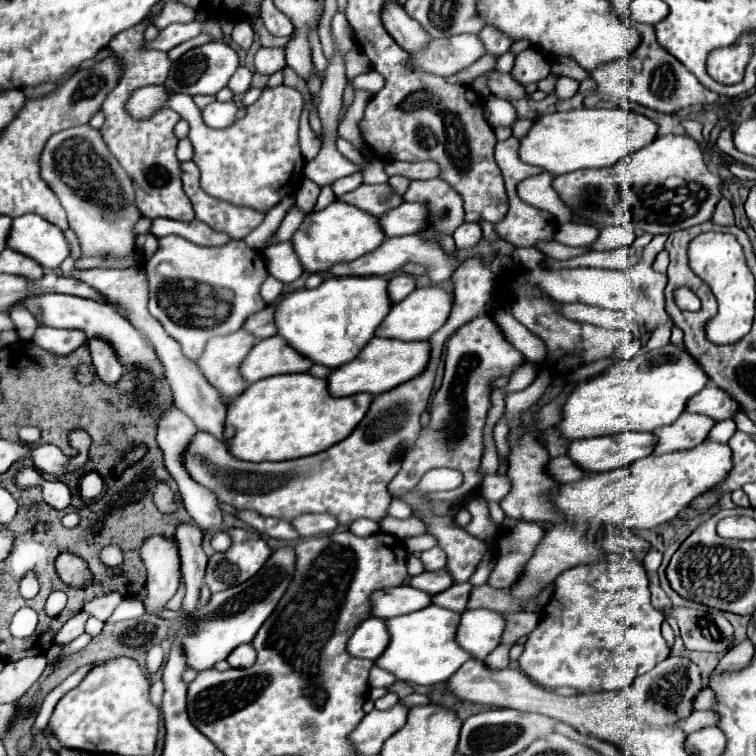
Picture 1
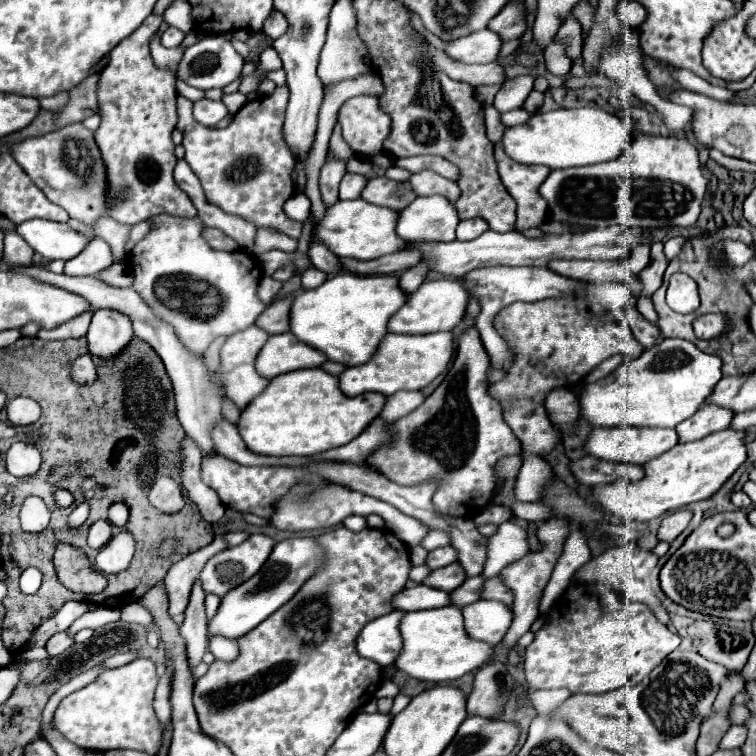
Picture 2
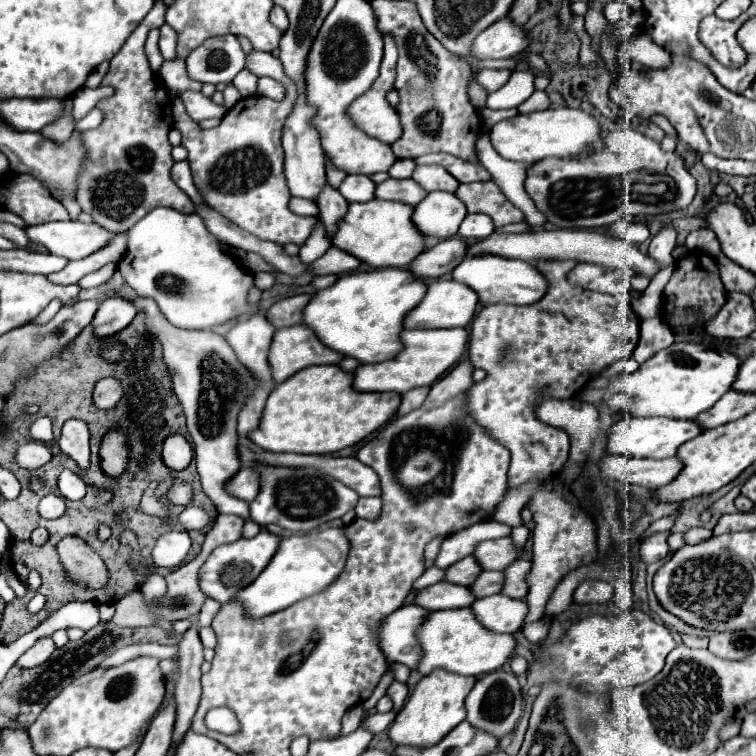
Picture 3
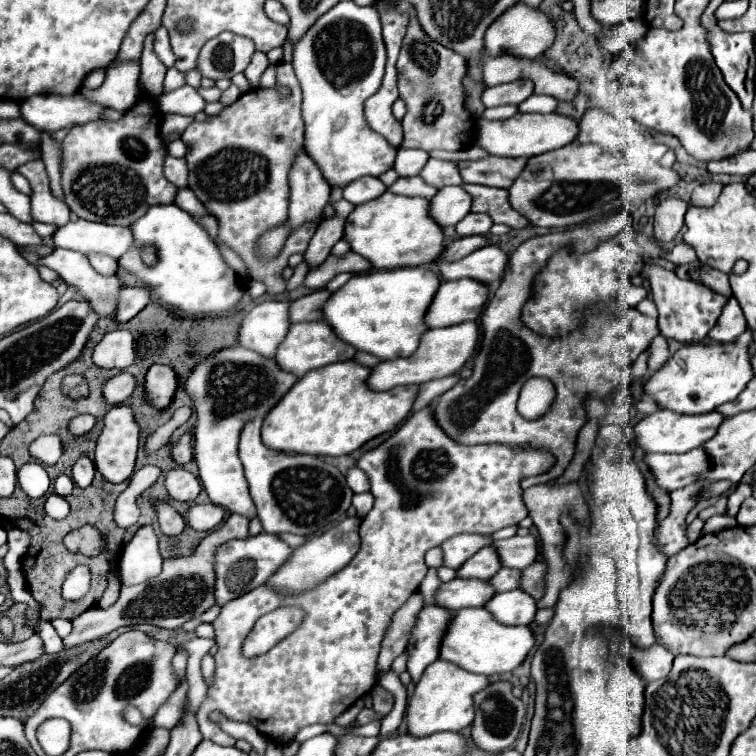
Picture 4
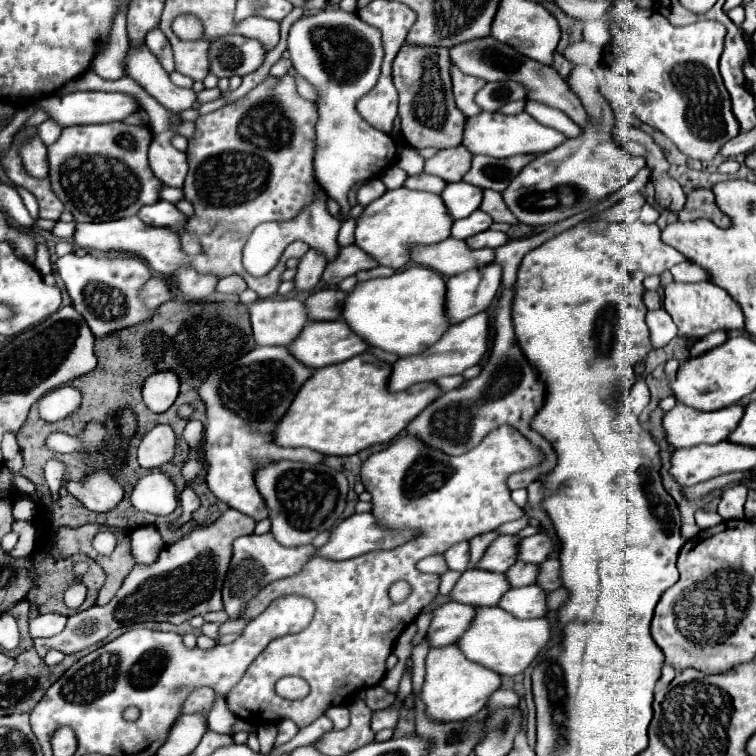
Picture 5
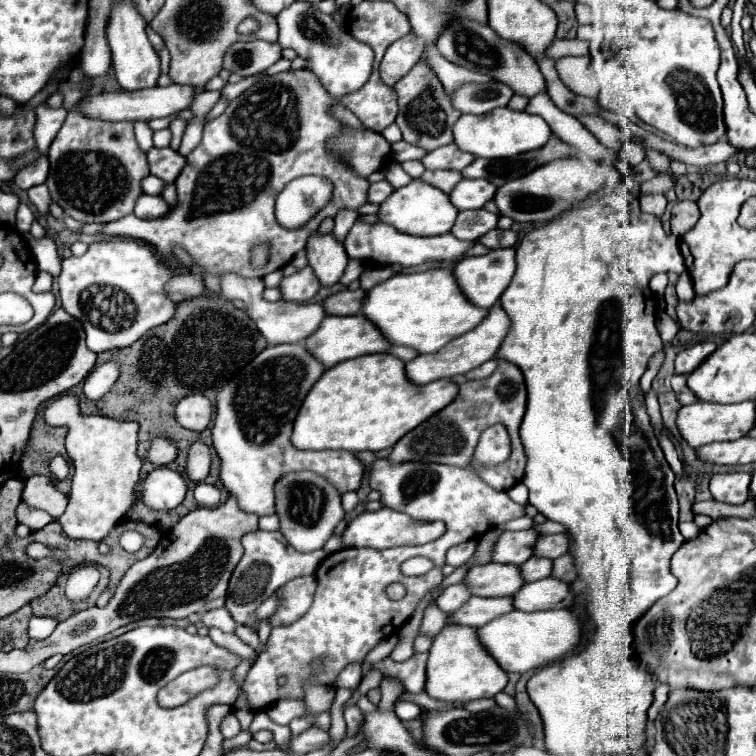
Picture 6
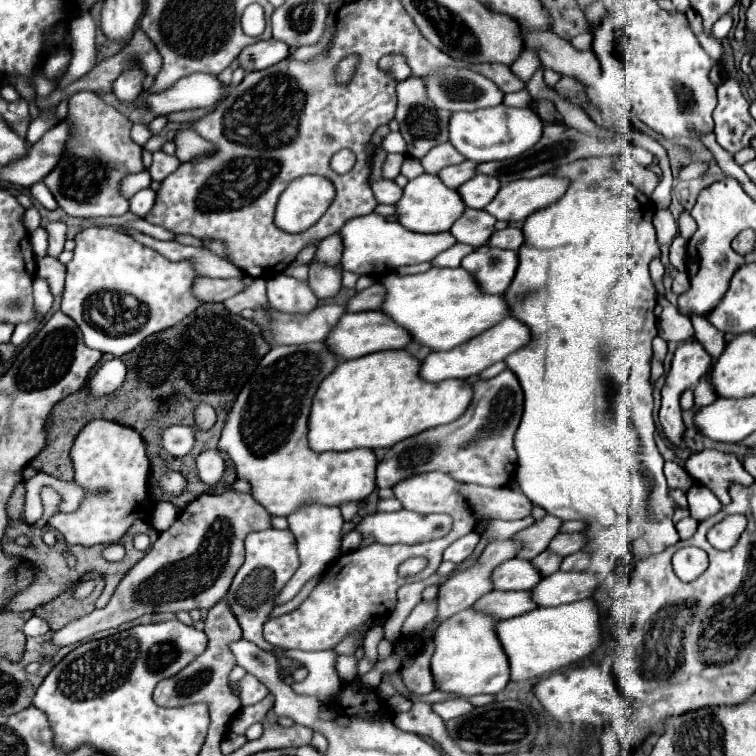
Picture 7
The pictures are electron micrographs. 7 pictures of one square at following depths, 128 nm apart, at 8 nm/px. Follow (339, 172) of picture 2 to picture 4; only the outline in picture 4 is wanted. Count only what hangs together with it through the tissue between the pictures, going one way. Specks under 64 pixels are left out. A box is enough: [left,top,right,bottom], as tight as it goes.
[304,198,354,266]

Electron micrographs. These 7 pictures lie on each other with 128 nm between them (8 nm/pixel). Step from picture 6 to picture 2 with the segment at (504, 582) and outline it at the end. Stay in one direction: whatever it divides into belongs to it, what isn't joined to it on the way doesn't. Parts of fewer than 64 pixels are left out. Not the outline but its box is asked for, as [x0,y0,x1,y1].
[392,584,450,612]

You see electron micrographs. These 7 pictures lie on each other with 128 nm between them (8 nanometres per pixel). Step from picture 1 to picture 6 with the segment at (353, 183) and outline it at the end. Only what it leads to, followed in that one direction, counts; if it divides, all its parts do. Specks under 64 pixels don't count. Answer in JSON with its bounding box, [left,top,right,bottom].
[368,180,392,204]

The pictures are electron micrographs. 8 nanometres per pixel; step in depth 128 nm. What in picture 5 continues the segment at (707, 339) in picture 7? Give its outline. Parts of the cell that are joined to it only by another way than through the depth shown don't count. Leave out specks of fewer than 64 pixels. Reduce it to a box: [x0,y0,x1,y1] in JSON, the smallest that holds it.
[670,260,712,282]

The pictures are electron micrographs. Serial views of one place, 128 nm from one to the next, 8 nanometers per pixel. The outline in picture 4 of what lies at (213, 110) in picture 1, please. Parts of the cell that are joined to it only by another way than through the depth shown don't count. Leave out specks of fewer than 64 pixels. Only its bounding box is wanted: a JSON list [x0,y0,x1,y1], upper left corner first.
[158,86,206,116]

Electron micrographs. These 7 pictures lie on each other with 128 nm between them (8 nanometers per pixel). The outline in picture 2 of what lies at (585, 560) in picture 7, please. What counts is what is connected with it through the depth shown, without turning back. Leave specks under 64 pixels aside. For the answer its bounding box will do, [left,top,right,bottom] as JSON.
[480,576,514,608]

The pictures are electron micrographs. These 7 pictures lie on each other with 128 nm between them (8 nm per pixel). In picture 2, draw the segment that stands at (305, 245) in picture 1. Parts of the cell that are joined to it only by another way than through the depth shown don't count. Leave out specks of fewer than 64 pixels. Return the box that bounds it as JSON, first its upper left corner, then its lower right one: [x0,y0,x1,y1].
[314,198,404,260]

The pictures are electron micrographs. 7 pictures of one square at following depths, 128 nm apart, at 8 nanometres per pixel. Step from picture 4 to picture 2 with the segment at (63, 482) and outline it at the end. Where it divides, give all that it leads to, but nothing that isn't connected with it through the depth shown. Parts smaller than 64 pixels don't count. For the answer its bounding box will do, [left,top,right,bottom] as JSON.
[8,442,89,528]

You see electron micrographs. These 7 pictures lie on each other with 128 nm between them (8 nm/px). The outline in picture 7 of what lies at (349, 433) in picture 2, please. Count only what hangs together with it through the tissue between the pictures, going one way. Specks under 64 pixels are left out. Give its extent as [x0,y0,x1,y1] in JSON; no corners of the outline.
[308,350,472,452]

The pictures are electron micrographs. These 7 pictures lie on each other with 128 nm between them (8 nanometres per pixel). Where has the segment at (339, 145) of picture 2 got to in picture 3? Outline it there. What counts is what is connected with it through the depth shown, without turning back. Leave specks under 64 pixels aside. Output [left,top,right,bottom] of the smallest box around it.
[326,160,346,188]

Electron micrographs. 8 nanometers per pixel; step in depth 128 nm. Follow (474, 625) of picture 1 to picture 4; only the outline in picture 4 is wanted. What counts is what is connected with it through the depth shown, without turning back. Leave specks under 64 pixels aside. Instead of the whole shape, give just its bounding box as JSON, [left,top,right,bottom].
[484,588,536,626]

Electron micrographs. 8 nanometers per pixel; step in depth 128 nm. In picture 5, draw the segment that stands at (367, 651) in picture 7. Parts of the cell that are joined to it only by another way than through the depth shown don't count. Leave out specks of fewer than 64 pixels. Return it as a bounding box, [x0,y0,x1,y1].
[326,706,350,730]

